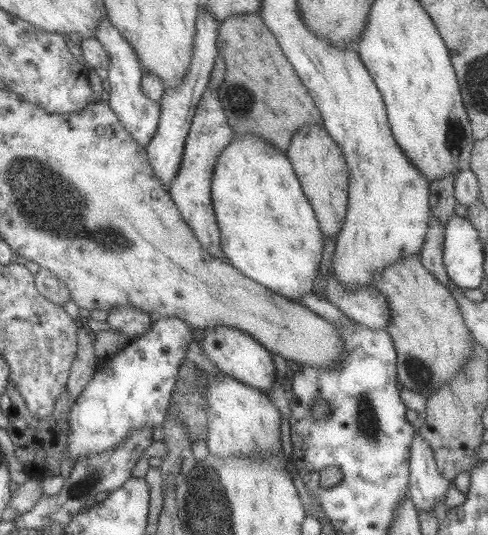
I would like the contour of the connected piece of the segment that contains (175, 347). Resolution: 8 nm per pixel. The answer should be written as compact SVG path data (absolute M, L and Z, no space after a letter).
M170 316L152 321L151 327L144 333L104 362L100 370L95 370L88 384L82 388L80 396L74 400L74 404L70 404L64 455L72 459L72 464L76 463L78 459L88 457L90 453L102 452L122 443L128 437L128 432L134 429L156 428L163 424L167 416L172 390L178 378L178 366L185 360L186 351L194 342L192 327Z

